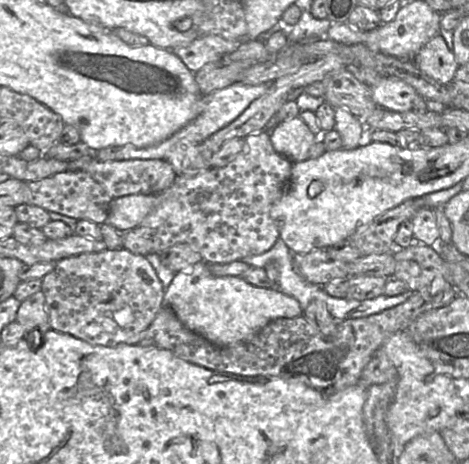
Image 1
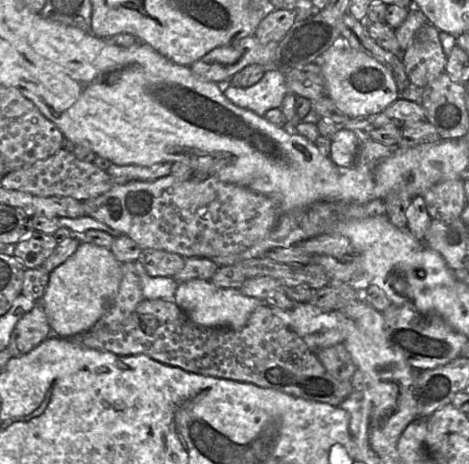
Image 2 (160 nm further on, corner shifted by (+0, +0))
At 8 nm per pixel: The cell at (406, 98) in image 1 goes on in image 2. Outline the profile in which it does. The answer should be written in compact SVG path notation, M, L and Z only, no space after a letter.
M350 45L333 46L313 63L318 63L322 69L327 96L350 118L367 118L399 99L396 81L389 69L374 57Z

